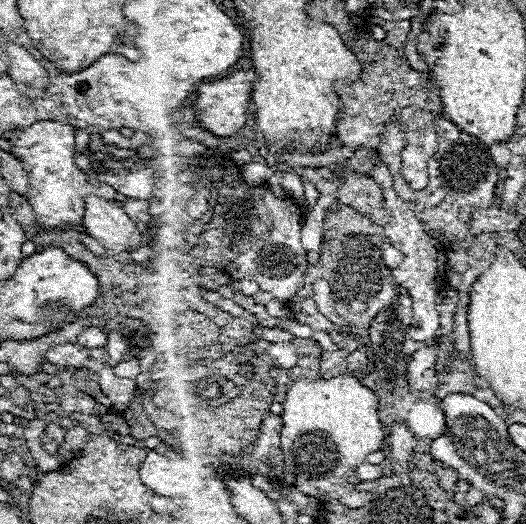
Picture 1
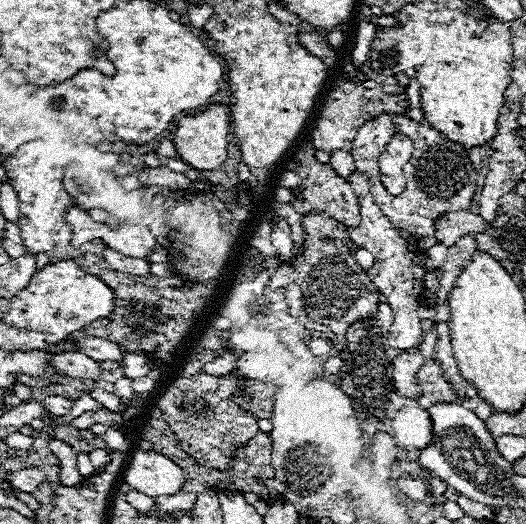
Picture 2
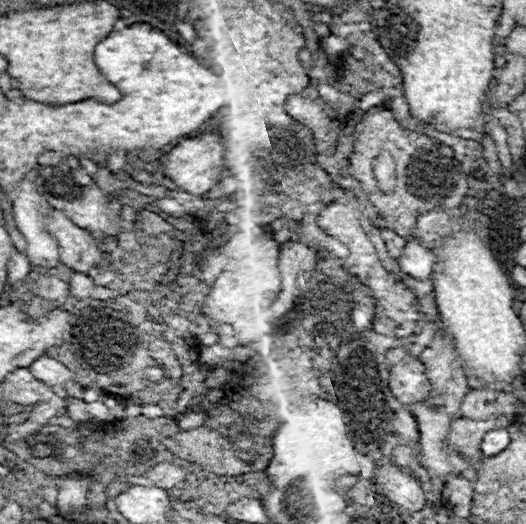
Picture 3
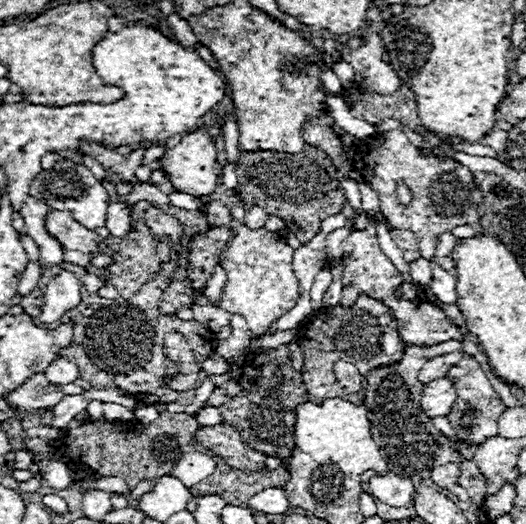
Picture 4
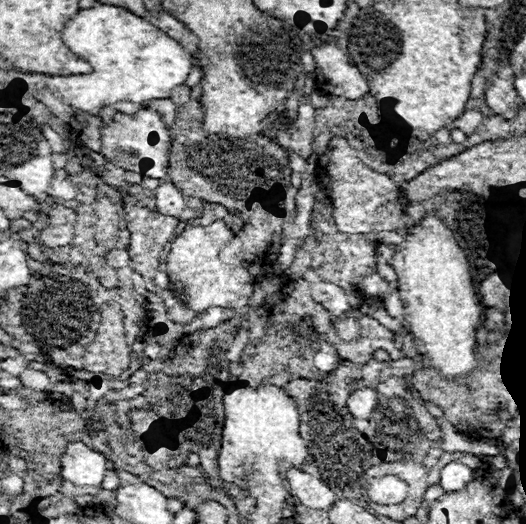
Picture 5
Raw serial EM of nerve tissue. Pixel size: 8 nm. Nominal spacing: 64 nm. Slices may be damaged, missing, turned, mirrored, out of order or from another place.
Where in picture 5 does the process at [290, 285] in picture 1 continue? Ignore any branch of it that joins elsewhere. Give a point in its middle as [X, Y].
[198, 276]

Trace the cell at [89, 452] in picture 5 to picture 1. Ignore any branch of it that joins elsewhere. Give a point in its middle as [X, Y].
[173, 478]

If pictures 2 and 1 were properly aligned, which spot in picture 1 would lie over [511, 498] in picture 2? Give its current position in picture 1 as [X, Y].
[521, 486]

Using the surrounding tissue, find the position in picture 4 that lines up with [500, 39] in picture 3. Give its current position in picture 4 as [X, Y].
[512, 55]

